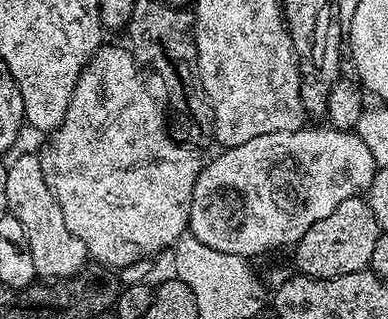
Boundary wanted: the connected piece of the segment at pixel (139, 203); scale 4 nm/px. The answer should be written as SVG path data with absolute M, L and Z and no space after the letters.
M104 44L100 46L93 57L87 61L77 84L73 88L73 96L69 100L69 108L65 112L63 123L57 129L50 131L48 138L51 139L44 144L43 150L38 151L41 172L45 172L45 184L49 184L49 192L53 192L57 204L61 206L61 216L65 216L65 225L69 227L69 232L73 232L73 236L77 236L77 240L81 240L81 244L85 244L88 255L94 261L96 258L97 261L104 262L107 266L114 266L114 268L131 265L143 259L152 259L153 254L157 253L158 250L163 250L166 246L167 249L174 247L181 235L188 233L187 217L191 207L191 193L201 169L201 161L199 162L198 156L195 155L198 153L194 149L180 144L173 137L169 129L168 115L165 110L163 115L158 100L151 95L151 90L147 87L147 82L139 70L142 70L140 63L135 61L135 55L126 45L110 46L110 44Z

